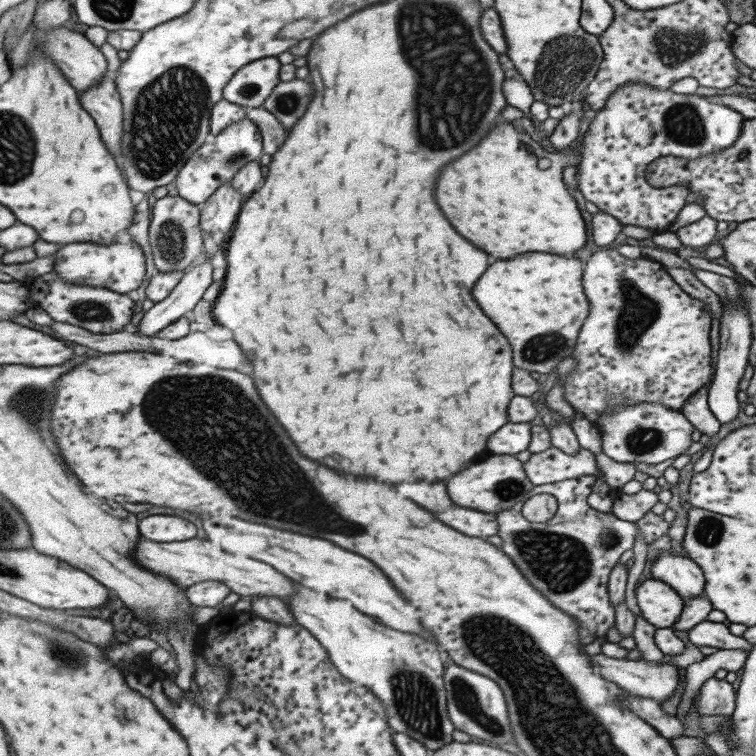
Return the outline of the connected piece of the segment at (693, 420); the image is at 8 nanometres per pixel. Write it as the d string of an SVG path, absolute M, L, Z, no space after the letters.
M707 381L704 387L699 388L683 403L679 412L691 423L695 430L699 430L705 436L715 436L721 423L711 414L707 406L706 394L710 382Z

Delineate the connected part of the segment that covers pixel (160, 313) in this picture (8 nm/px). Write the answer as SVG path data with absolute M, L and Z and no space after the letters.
M202 253L183 272L183 277L172 291L143 313L137 326L132 327L132 332L153 337L163 327L181 318L195 306L197 301L201 300L201 295L212 282L211 274L210 260L205 259Z

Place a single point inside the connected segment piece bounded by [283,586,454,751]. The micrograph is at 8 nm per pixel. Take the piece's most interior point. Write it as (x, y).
(403, 671)

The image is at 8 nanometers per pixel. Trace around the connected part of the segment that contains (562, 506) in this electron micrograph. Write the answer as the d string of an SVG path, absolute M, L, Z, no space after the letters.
M583 474L560 482L533 485L530 495L550 494L556 498L556 511L545 522L525 520L520 515L521 502L496 514L498 528L496 535L501 538L499 548L513 561L525 580L541 593L541 596L544 596L555 608L576 620L578 644L583 646L593 642L594 639L603 638L607 630L614 626L614 607L609 604L607 596L608 576L616 565L619 555L625 550L631 550L638 530L634 522L619 520L611 513L599 512L588 505L588 494L591 493L593 482L597 480L597 476Z

